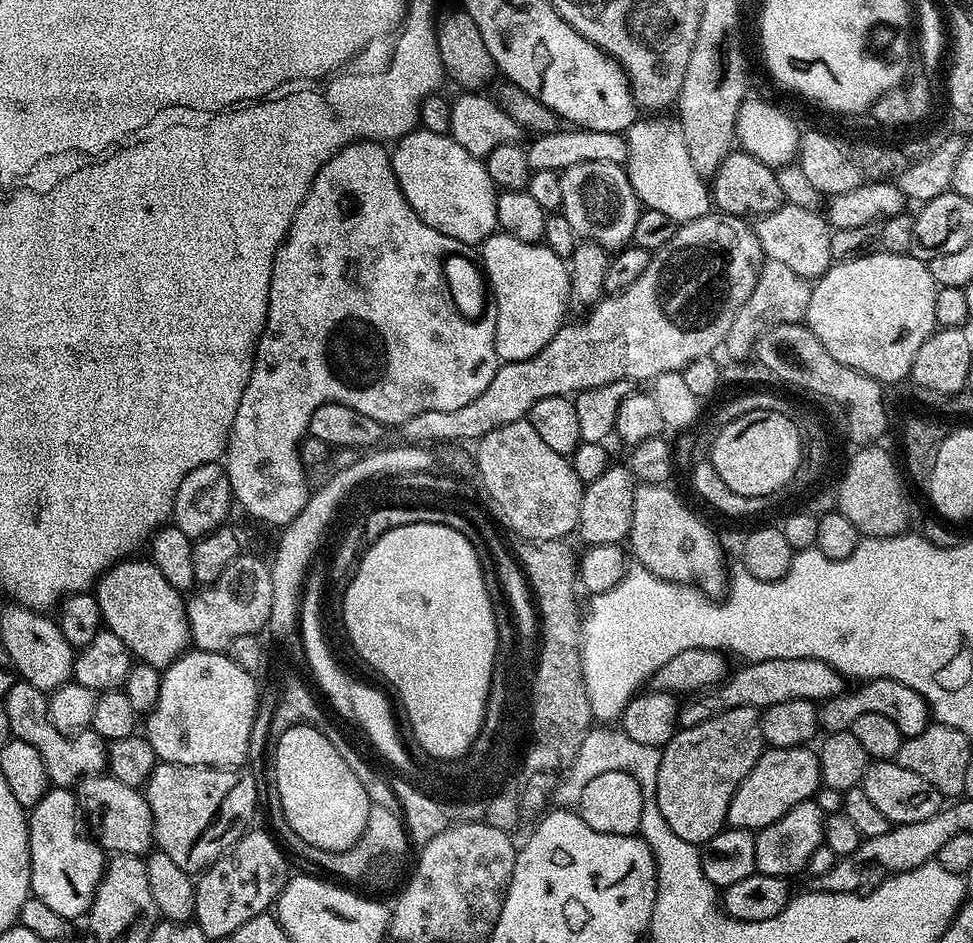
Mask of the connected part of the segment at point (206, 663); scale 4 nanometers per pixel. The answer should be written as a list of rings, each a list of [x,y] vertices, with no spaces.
[[[189,650],[168,668],[160,678],[158,700],[147,713],[146,735],[157,761],[165,764],[189,764],[199,768],[239,768],[248,759],[250,734],[256,721],[257,677],[246,674],[242,666],[234,666],[223,651],[204,652]]]

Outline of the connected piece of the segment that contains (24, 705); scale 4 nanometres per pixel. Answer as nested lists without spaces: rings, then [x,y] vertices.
[[[17,679],[14,686],[2,697],[2,703],[6,706],[6,714],[10,718],[10,730],[13,737],[38,750],[42,762],[46,765],[48,782],[54,788],[75,789],[81,780],[88,776],[101,775],[108,767],[108,744],[97,732],[85,730],[75,732],[73,736],[62,734],[50,722],[48,713],[48,696],[39,692],[30,682]]]

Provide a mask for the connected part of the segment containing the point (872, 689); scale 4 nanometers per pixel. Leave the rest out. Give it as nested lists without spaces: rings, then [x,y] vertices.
[[[878,678],[861,683],[853,692],[845,690],[834,699],[823,701],[818,711],[820,728],[825,733],[851,729],[854,718],[858,718],[858,714],[883,714],[886,718],[890,718],[890,722],[894,722],[894,726],[898,726],[898,730],[906,738],[914,734],[922,734],[922,730],[926,730],[930,723],[930,709],[922,694],[890,678]]]

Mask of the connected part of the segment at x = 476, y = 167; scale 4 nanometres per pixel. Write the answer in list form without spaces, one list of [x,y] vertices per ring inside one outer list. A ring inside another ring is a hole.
[[[407,132],[391,149],[392,169],[398,186],[422,222],[466,246],[483,245],[497,231],[498,189],[486,170],[484,160],[462,150],[452,137],[440,132]]]

